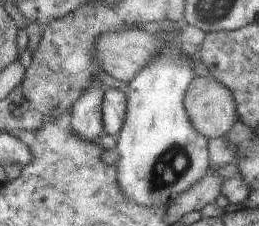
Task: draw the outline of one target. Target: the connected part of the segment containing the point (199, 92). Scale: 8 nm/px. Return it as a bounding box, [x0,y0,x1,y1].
[183,76,238,138]

